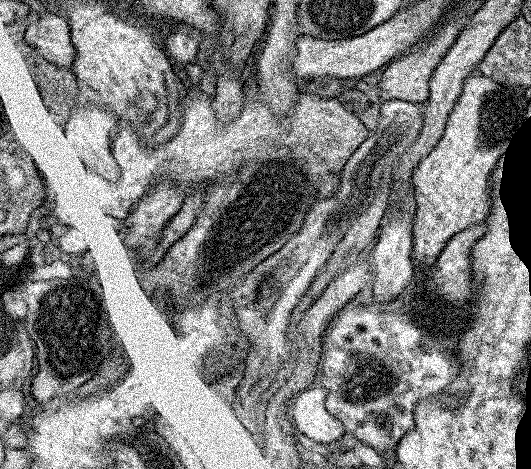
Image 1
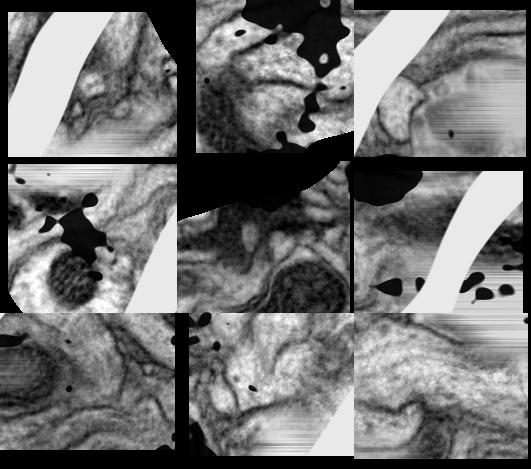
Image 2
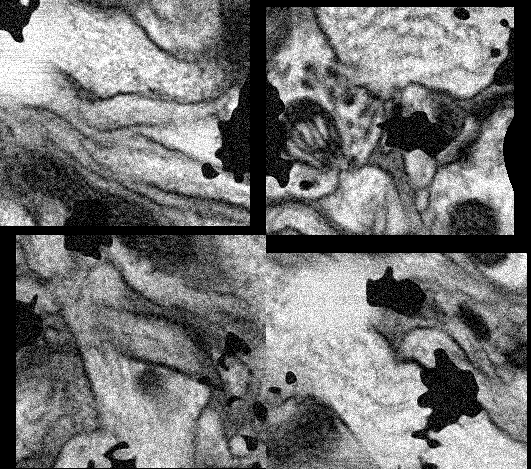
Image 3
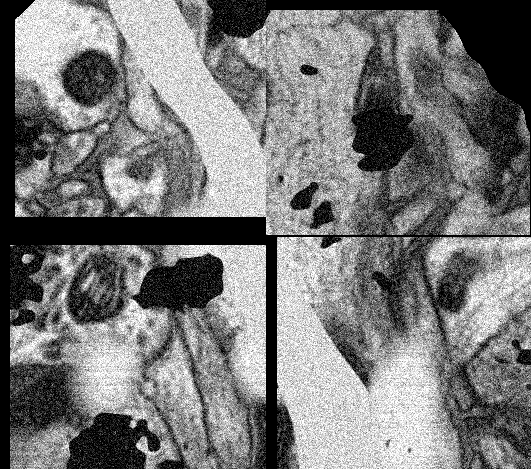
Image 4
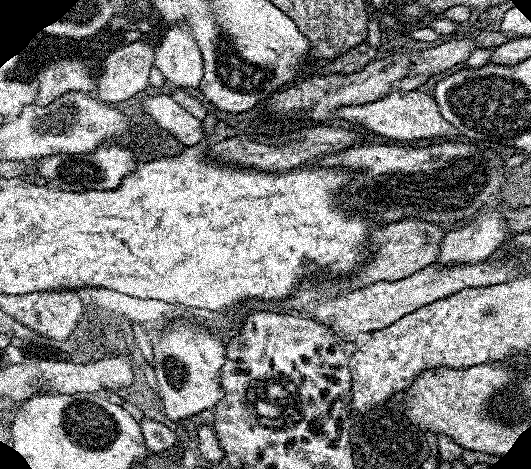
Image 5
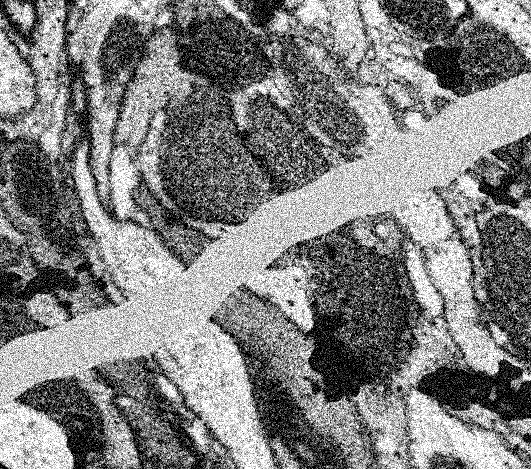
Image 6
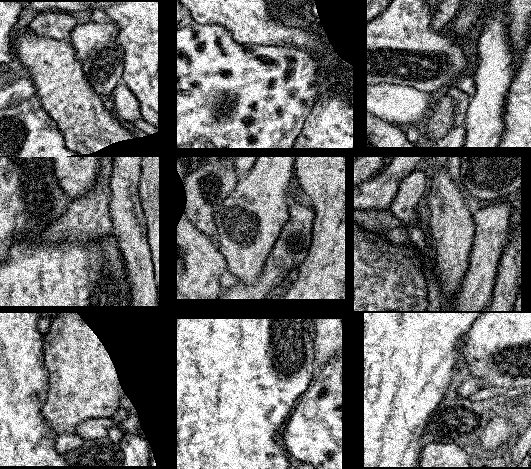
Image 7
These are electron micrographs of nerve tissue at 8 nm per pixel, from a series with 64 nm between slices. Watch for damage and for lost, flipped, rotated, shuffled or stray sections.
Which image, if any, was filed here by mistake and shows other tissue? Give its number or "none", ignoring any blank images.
6

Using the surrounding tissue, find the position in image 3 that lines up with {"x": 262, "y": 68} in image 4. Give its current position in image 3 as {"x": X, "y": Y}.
{"x": 409, "y": 339}

